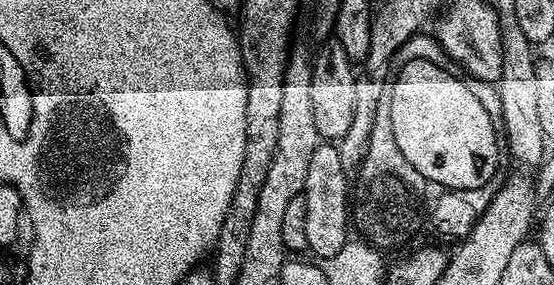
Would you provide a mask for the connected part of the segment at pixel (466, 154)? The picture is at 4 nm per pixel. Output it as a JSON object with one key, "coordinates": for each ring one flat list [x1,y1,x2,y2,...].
{"coordinates":[[411,60,400,67,392,79,391,92,391,132,399,143,399,152,415,166,427,179,437,181,449,190,469,190,487,185,502,165,503,150,497,147,499,132,491,128,491,116,479,104,479,99,471,92,468,81,456,78,444,70,444,65,427,60]]}

